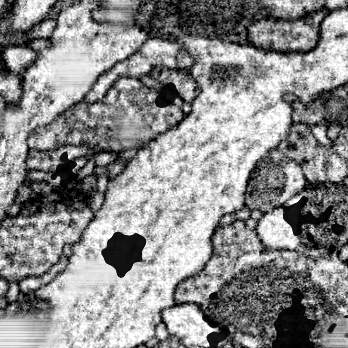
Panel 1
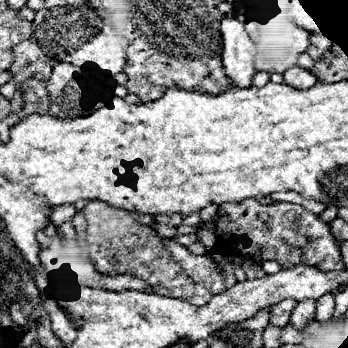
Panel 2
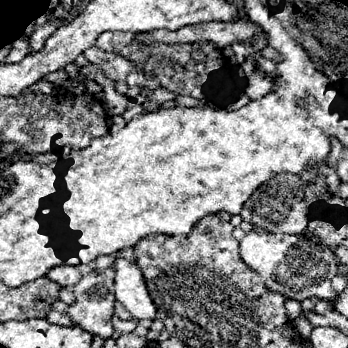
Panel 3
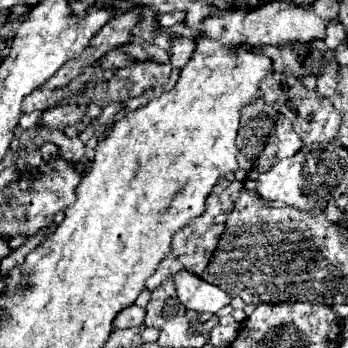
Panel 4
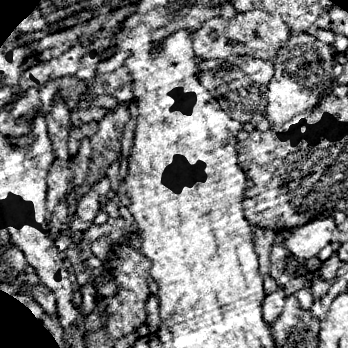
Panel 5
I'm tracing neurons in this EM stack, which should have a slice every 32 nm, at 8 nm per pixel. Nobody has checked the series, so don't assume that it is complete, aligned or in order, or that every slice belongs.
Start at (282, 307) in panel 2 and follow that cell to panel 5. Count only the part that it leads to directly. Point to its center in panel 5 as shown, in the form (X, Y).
(52, 322)

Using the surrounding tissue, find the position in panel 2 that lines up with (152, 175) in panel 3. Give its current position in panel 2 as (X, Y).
(189, 153)

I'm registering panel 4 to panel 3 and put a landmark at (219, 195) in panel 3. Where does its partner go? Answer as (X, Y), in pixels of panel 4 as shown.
(210, 162)

